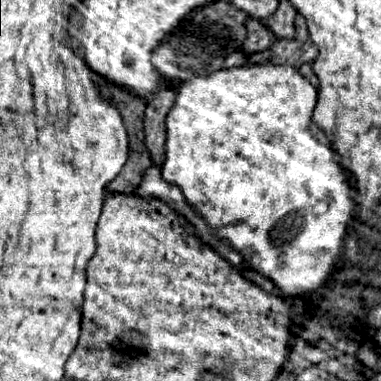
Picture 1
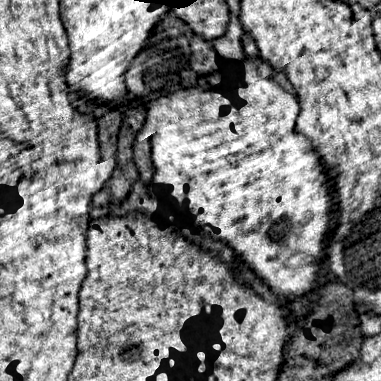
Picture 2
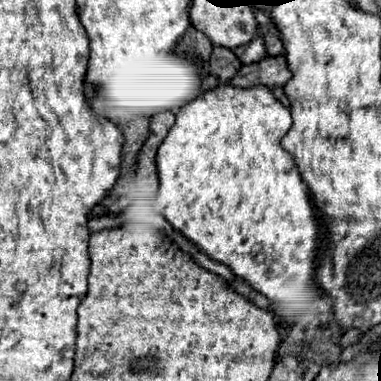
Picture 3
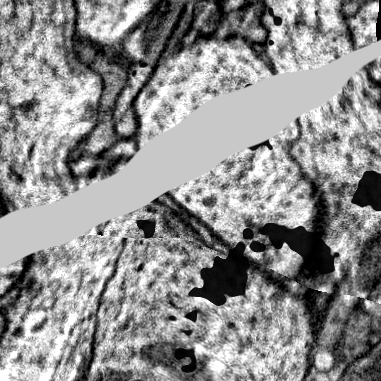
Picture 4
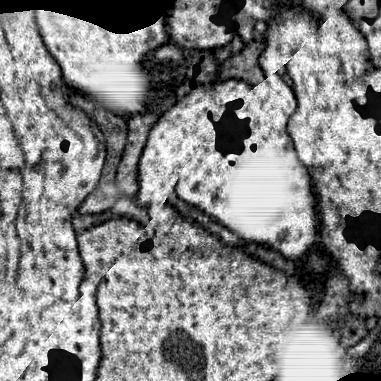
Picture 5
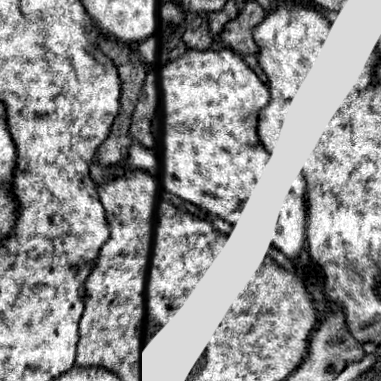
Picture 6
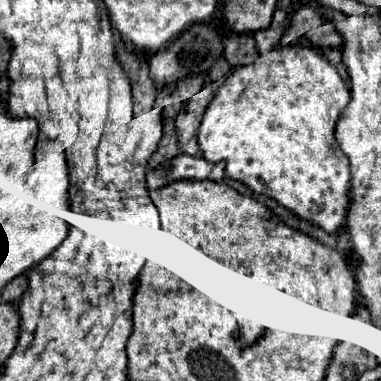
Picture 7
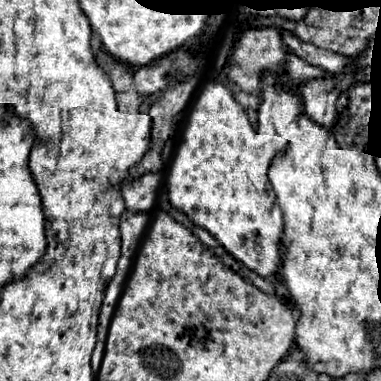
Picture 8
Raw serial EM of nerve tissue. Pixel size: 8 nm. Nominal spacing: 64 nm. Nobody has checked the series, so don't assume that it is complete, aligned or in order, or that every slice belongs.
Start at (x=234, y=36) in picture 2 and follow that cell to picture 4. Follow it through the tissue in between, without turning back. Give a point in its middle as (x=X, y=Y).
(x=229, y=4)

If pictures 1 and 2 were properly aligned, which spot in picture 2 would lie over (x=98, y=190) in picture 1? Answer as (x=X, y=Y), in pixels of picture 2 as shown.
(x=81, y=210)

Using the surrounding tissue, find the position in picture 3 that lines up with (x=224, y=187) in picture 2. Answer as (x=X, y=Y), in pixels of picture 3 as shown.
(x=218, y=208)

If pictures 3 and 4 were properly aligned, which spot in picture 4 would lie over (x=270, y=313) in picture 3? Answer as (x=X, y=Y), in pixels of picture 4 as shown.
(x=303, y=308)

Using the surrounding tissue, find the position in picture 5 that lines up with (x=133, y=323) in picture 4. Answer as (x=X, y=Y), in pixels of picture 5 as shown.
(x=143, y=326)

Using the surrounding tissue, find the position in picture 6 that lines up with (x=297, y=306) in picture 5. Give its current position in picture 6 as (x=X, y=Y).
(x=297, y=316)

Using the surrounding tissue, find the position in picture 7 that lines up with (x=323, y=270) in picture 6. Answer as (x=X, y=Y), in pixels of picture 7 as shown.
(x=364, y=252)

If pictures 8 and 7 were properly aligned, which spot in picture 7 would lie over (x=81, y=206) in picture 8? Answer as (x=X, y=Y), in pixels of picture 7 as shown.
(x=110, y=186)

